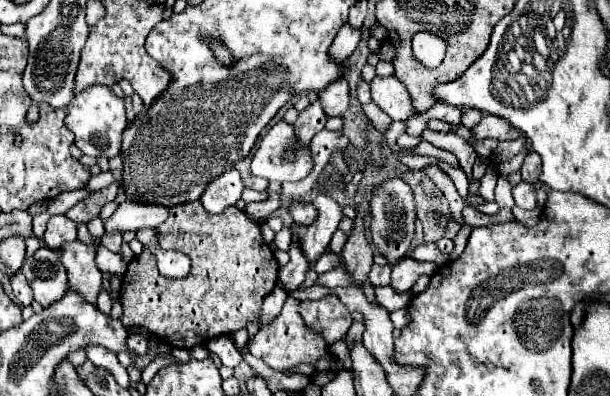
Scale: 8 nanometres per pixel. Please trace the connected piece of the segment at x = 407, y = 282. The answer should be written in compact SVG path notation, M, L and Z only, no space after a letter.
M401 258L391 272L391 286L397 292L409 292L415 282L419 280L419 276L427 274L433 276L435 270L439 270L439 266L431 264L431 262L419 262L415 258Z

